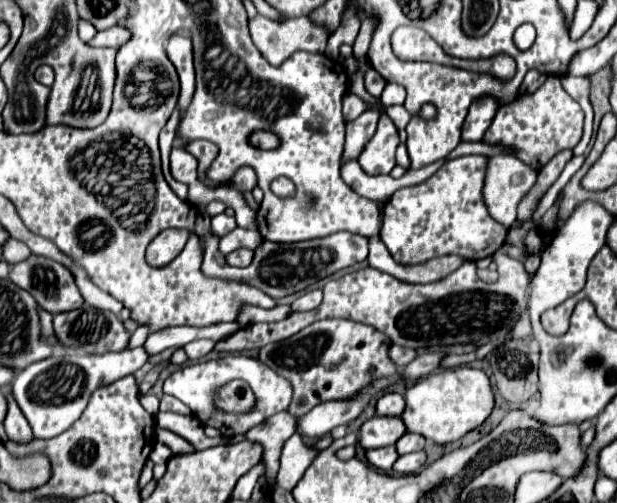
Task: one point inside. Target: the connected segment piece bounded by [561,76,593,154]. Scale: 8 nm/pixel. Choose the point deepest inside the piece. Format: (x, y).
(578, 88)

